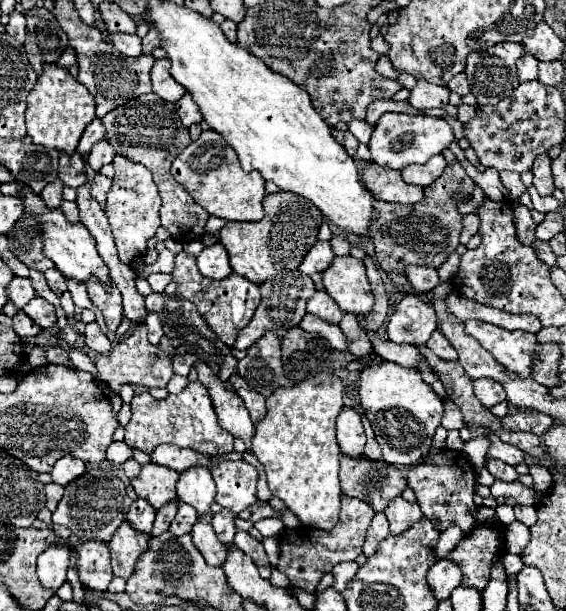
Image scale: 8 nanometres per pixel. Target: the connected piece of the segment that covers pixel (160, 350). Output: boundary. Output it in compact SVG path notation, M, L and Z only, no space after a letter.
M136 323L132 327L130 335L126 335L120 343L116 343L112 347L112 351L108 351L96 359L96 369L100 373L100 379L112 391L120 391L120 387L126 383L142 385L142 387L166 387L168 381L174 377L172 355L174 355L174 347L170 343L170 337L164 335L158 345L152 345L146 337L146 325Z

